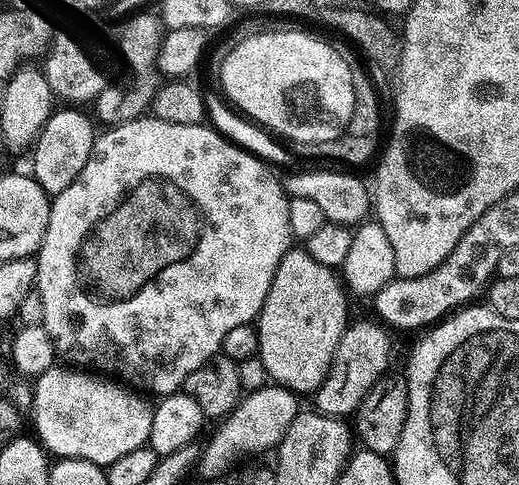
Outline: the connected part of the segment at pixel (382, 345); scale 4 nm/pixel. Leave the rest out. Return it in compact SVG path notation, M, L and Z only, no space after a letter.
M356 320L346 327L343 338L339 338L339 346L327 370L327 378L323 378L315 393L316 411L324 416L352 417L363 402L367 390L371 390L373 383L390 371L388 336L390 333L380 323Z

